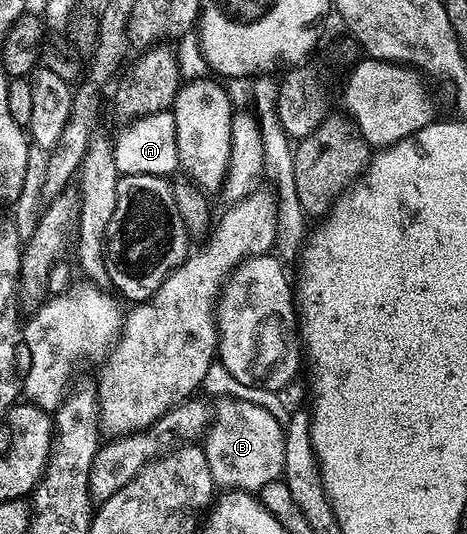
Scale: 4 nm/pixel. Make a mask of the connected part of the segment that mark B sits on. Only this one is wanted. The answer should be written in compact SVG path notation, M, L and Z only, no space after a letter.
M224 398L219 403L211 413L208 431L202 440L212 483L224 490L259 493L266 482L274 482L284 475L283 423L254 402Z

